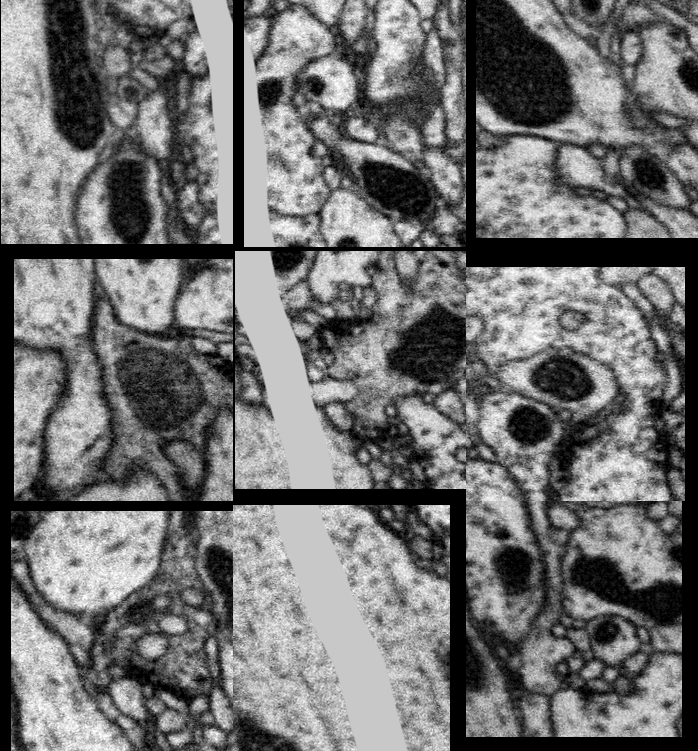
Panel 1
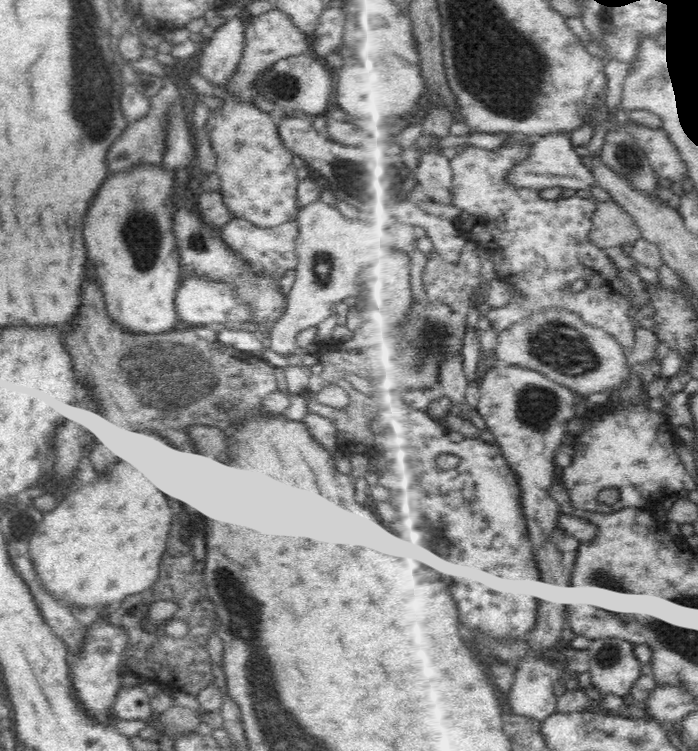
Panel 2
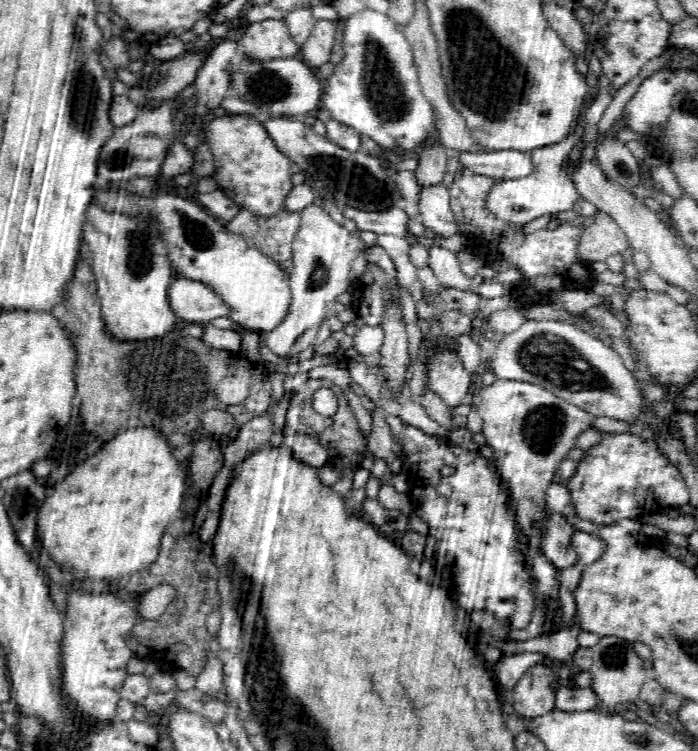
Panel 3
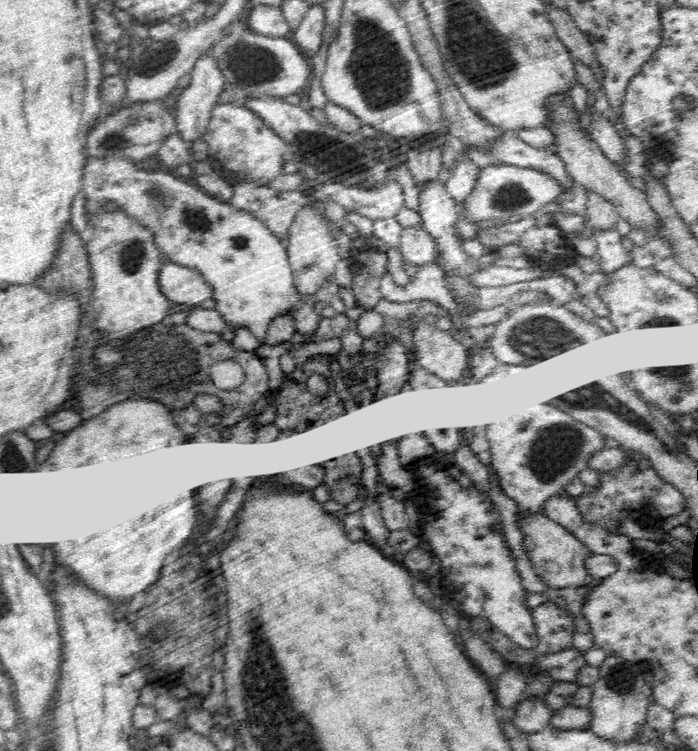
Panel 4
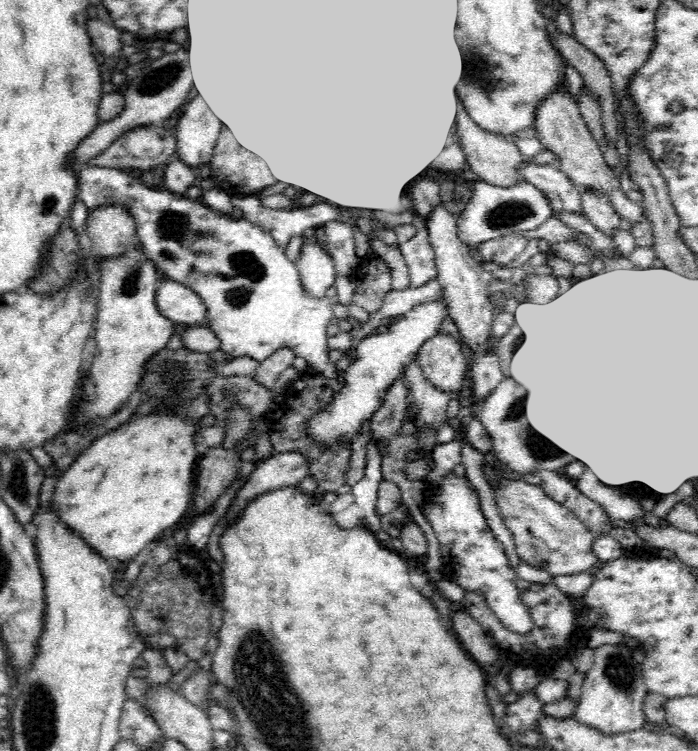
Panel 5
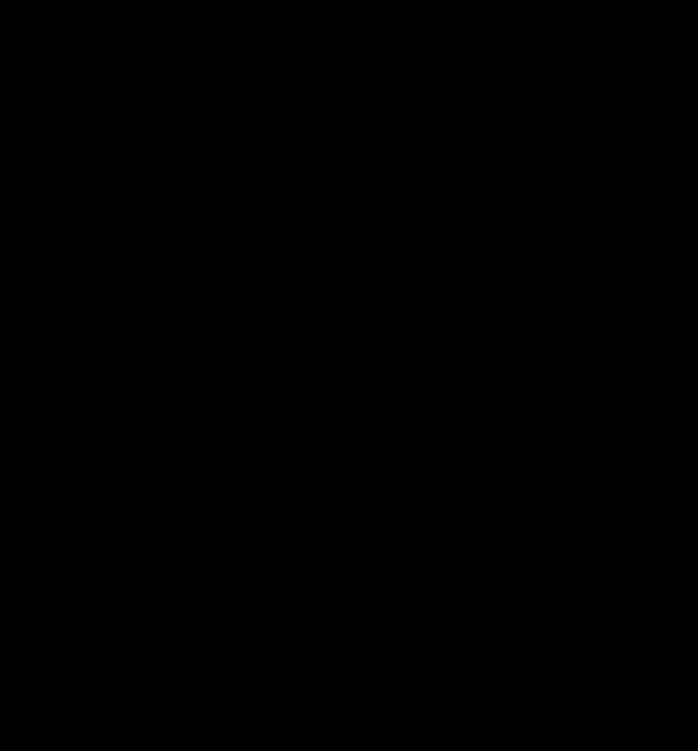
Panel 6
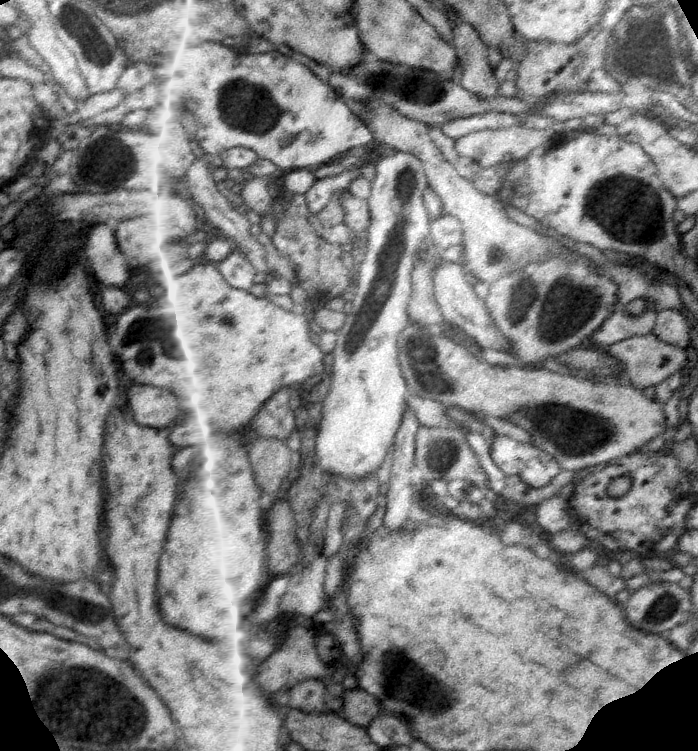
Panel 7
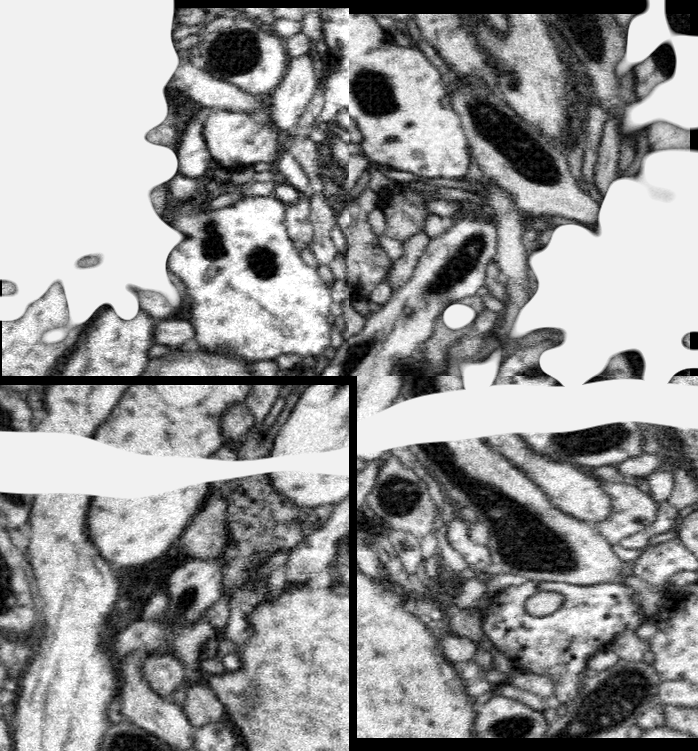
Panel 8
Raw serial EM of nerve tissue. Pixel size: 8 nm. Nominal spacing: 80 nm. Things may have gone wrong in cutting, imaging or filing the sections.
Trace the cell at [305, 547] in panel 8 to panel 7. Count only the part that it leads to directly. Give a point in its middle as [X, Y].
[400, 498]

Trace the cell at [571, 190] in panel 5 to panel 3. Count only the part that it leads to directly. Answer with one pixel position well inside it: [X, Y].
[507, 165]

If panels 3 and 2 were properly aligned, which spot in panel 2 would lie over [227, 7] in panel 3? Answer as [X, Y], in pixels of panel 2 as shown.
[233, 0]

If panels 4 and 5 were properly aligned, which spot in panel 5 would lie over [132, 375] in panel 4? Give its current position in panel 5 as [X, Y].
[137, 396]

